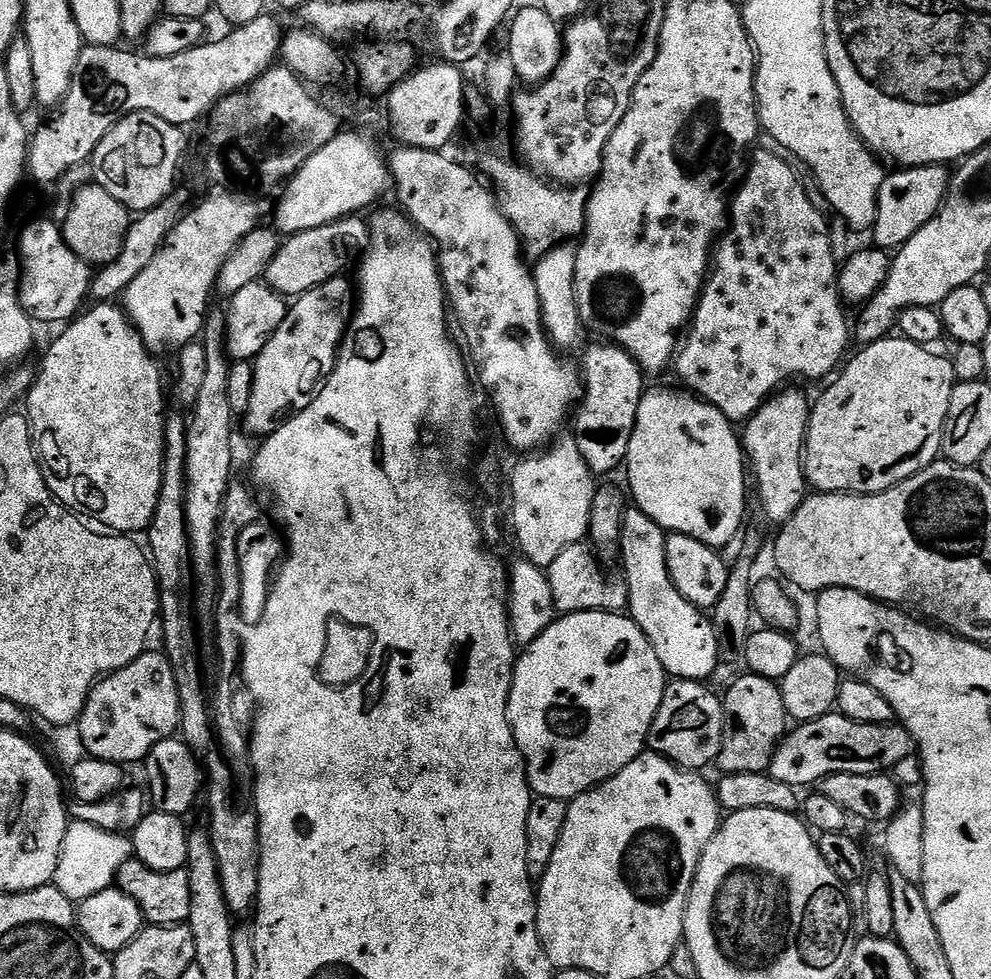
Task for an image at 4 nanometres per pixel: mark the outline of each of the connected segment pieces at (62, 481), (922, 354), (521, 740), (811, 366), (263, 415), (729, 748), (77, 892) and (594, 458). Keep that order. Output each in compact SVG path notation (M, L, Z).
M100 302L89 307L83 314L77 315L63 329L64 333L48 348L48 353L41 362L41 372L37 371L34 383L26 393L28 409L26 415L33 433L38 437L38 456L44 469L44 481L48 483L48 489L55 494L57 500L65 508L79 514L81 517L93 516L97 525L111 530L116 534L143 533L150 526L154 518L154 510L158 506L158 494L162 490L162 478L164 477L164 421L166 419L166 407L164 408L164 384L160 381L160 368L155 364L153 353L149 352L138 330L128 319L123 307L112 302Z
M903 338L892 339L875 340L873 344L861 347L859 349L861 352L852 361L849 359L839 369L838 375L831 381L833 384L820 397L815 397L812 405L812 417L808 423L808 437L804 447L804 473L808 476L809 485L816 492L855 492L857 494L885 492L902 482L906 482L906 478L918 474L926 466L936 463L941 455L944 447L944 427L948 421L948 411L950 410L950 398L954 394L958 383L956 368L946 357L939 356L936 350L931 347L915 344Z
M619 611L614 612L569 612L553 620L534 642L530 642L517 655L516 668L512 671L512 689L508 699L508 721L514 734L514 742L522 754L524 764L528 768L528 784L531 786L536 796L546 798L558 798L559 800L571 801L574 797L580 796L583 792L588 792L592 788L597 788L602 782L614 778L618 770L626 770L634 758L638 758L646 750L650 726L658 714L658 706L662 706L662 698L666 687L666 673L654 646L647 640L632 617Z
M757 151L751 157L746 169L746 182L740 185L738 195L730 208L730 227L723 233L715 249L714 259L710 264L710 275L705 279L700 303L696 306L696 315L692 317L692 323L686 332L686 339L674 361L674 372L680 375L681 382L679 383L687 391L699 396L708 404L713 404L718 410L722 410L722 414L726 414L726 418L730 421L747 422L771 396L775 396L781 388L793 382L820 380L828 375L831 377L845 359L844 351L848 348L848 316L844 313L846 301L840 295L838 259L836 260L836 252L832 249L832 232L824 221L824 215L821 209L814 206L814 202L810 202L808 188L804 181L794 174L789 164L782 162L782 158L774 158L774 154L762 151Z
M343 275L314 286L306 294L291 301L282 326L262 346L257 354L252 373L254 386L250 394L250 406L242 414L242 428L252 436L267 438L277 432L280 425L296 416L326 386L330 374L336 368L340 346L348 332L354 315L354 284Z
M743 673L723 695L723 740L715 765L723 775L762 773L771 769L776 747L788 730L787 712L779 685L761 675Z
M72 820L62 842L54 886L59 892L66 894L68 900L85 900L113 887L118 870L128 860L133 859L133 856L132 842L127 835L98 830L98 826L90 826L81 820Z
M596 342L584 356L584 394L578 408L580 421L576 424L574 439L597 477L623 465L628 458L630 438L636 429L638 406L646 391L646 373L639 362L625 348L617 348L611 342Z

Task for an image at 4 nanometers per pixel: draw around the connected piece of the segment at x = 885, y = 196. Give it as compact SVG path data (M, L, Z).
M923 164L917 168L901 167L896 173L885 175L884 185L876 201L875 242L884 250L899 250L918 230L922 230L940 213L940 207L948 197L953 173L942 164Z

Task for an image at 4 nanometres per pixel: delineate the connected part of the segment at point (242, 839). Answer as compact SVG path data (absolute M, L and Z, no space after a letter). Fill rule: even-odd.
M213 750L206 760L207 785L206 800L208 796L208 816L212 819L210 835L214 854L218 858L218 870L222 878L222 890L228 903L228 909L234 914L253 911L256 895L258 894L258 878L260 877L260 822L255 811L243 812L236 805L236 796L232 793L234 777L232 769L228 767L227 760L219 751Z

